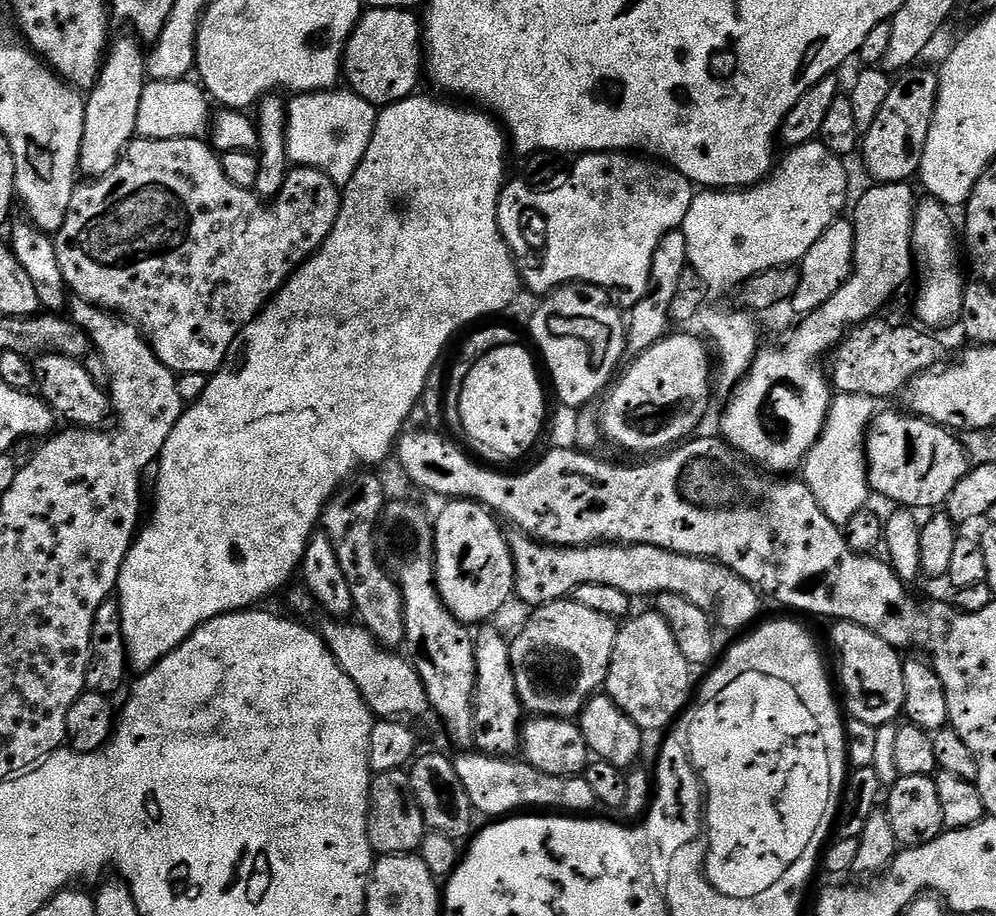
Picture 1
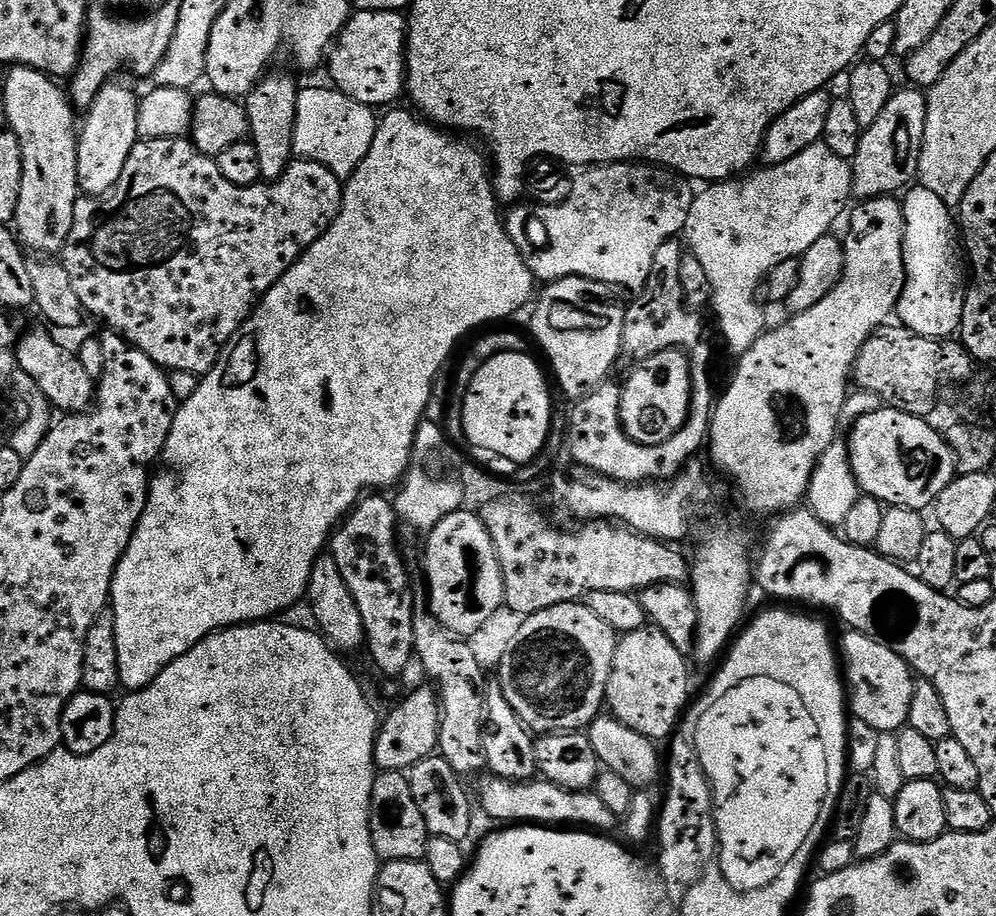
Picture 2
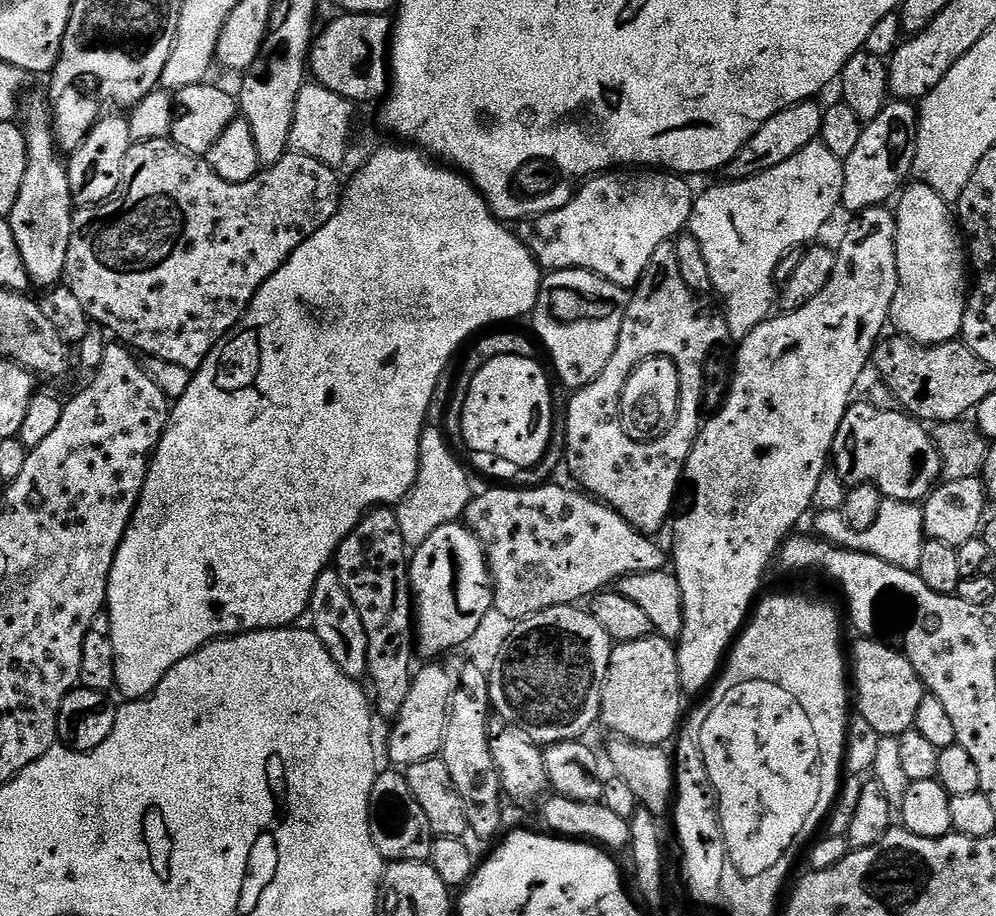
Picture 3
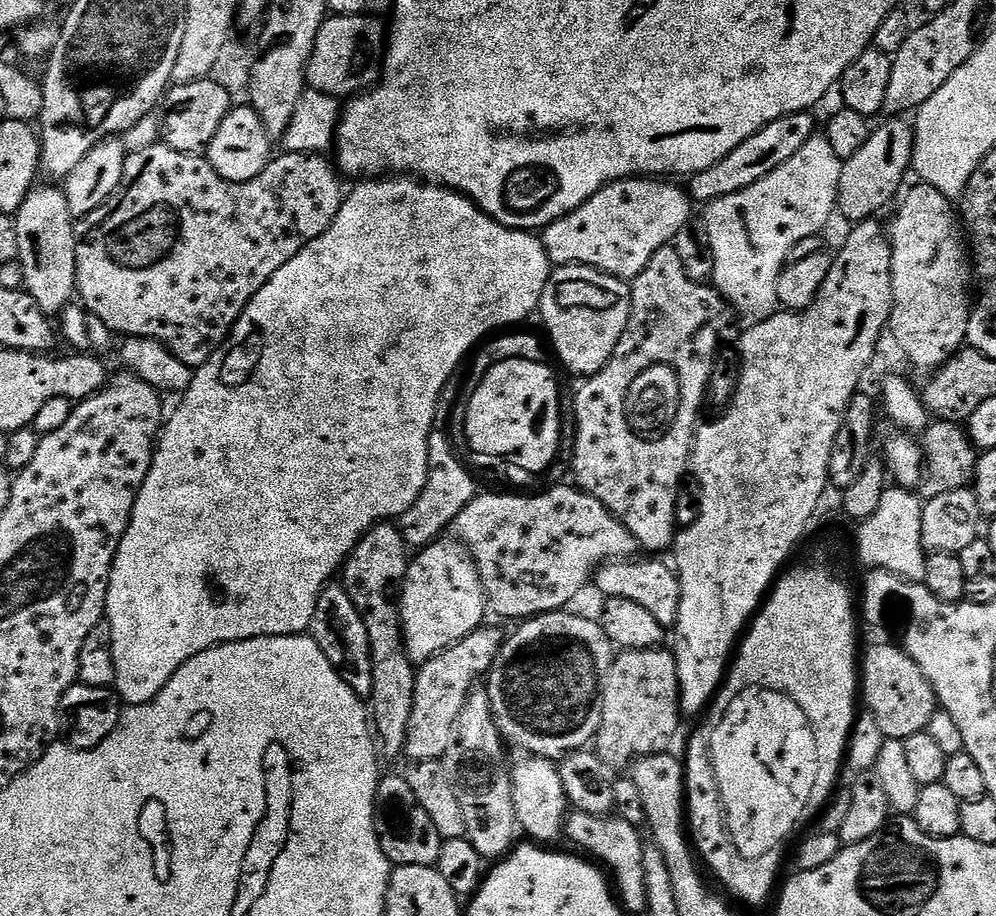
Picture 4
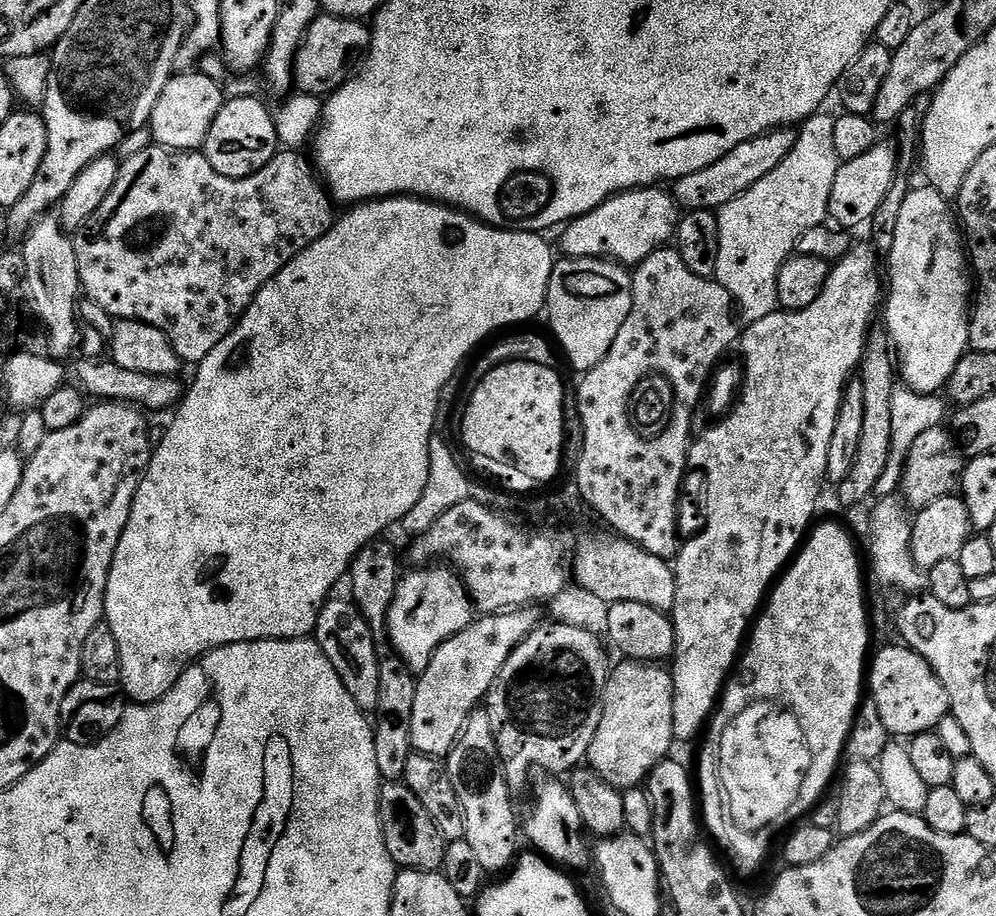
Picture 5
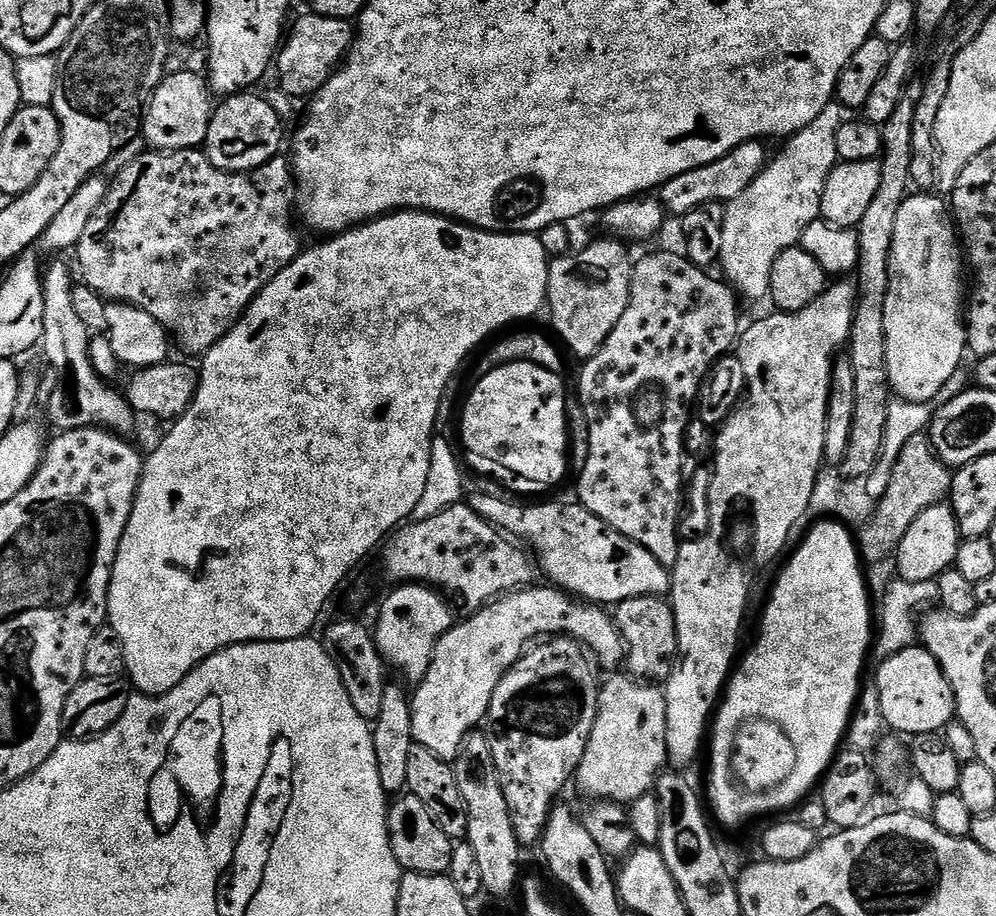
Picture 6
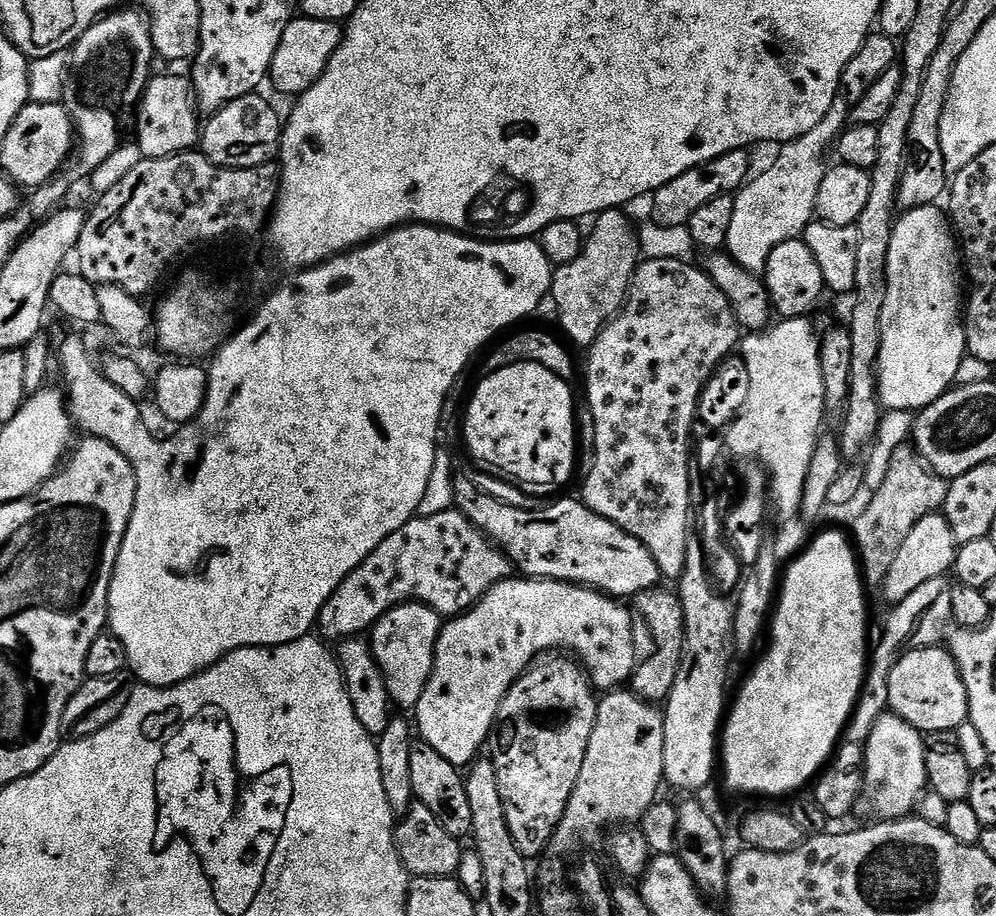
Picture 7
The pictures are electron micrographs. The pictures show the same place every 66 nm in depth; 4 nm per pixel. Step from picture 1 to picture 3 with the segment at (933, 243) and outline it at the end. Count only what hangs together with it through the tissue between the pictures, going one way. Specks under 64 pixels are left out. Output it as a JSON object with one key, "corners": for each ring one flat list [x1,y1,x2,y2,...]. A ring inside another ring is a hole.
{"corners":[[912,182,899,193,900,209,895,209,896,253,898,254,898,294,894,294,891,323,895,331,906,336,915,344,941,344,955,340,962,330,962,318,966,307,966,284,964,288,964,268,969,267,966,255,966,241,958,223,953,205,938,195,930,186]]}

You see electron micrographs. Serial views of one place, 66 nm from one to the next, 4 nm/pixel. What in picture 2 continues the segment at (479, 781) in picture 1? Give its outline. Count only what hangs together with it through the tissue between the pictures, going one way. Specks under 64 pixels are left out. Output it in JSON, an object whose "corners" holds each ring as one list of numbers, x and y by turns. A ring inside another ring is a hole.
{"corners":[[488,774,480,784,480,804,492,820,504,822,531,822,536,826,579,826,584,830,595,830,604,834,607,828,617,827,618,817,610,814,610,809,594,790,571,792,543,778,533,778,523,782,513,782]]}

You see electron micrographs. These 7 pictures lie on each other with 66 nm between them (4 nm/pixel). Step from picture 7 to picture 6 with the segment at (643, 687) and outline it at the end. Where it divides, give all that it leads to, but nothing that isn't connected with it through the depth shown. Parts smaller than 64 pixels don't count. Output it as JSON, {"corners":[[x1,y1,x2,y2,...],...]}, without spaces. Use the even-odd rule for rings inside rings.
{"corners":[[662,596,626,598,626,602,615,605,614,619,624,639,627,671,644,682,667,681,677,658,676,623,671,603]]}

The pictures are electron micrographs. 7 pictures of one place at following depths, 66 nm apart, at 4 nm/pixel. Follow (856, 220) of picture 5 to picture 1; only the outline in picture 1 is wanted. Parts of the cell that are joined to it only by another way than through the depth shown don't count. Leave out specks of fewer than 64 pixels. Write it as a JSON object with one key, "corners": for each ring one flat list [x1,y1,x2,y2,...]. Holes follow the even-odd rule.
{"corners":[[913,66,897,75,892,89,874,118,874,126,862,136,864,164,871,178,878,184,903,184,911,181,920,171,922,154,926,150,926,138,936,109,936,95,940,78,935,71]]}

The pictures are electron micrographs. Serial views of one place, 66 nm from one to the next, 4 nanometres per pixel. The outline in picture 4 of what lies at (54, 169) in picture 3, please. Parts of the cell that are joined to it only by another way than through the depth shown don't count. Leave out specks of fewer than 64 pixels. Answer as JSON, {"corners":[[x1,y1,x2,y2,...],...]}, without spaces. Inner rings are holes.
{"corners":[[33,187,14,216,18,265,24,275,23,287,49,318,56,318,65,307,73,303,77,295,74,218,70,214,63,187,40,187]]}

